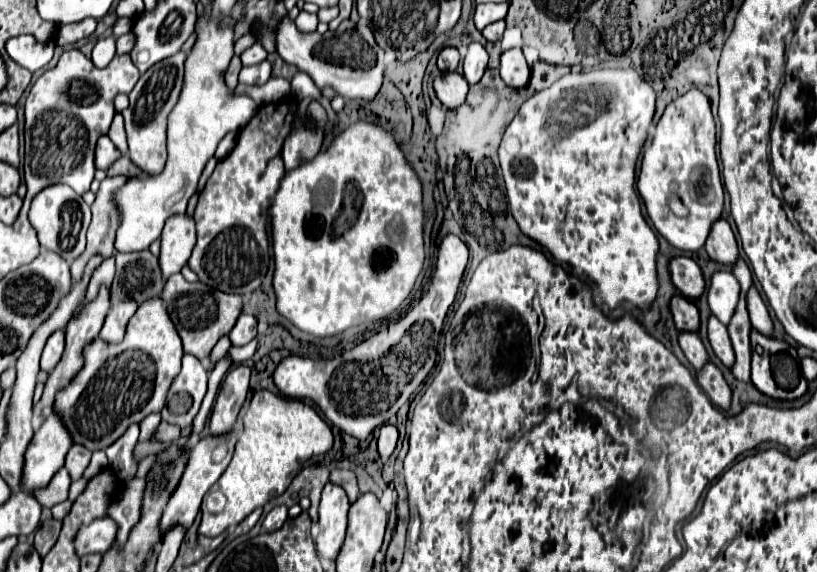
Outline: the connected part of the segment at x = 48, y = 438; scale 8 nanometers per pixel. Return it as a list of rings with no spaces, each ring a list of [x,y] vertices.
[[[50,414],[42,426],[34,432],[24,456],[22,488],[30,494],[48,486],[52,476],[64,466],[66,452],[72,446],[72,438],[56,414]]]

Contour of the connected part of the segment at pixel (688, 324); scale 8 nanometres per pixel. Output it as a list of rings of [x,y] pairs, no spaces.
[[[674,296],[670,302],[670,310],[676,322],[676,328],[680,332],[698,332],[700,328],[700,314],[694,302],[682,298],[682,296]]]

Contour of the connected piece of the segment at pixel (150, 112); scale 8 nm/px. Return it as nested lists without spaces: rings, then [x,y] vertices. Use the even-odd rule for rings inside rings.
[[[178,52],[176,56],[154,64],[146,74],[140,76],[134,90],[130,92],[130,106],[122,110],[122,116],[126,122],[126,134],[128,134],[130,160],[148,174],[162,172],[166,164],[166,120],[174,104],[178,102],[178,96],[182,90],[184,60],[186,60],[186,54]]]

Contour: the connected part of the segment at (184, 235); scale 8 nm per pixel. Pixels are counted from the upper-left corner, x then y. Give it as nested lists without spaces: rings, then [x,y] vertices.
[[[182,214],[166,220],[160,236],[160,256],[158,256],[164,280],[180,272],[188,264],[194,244],[196,244],[196,226],[190,216]]]

